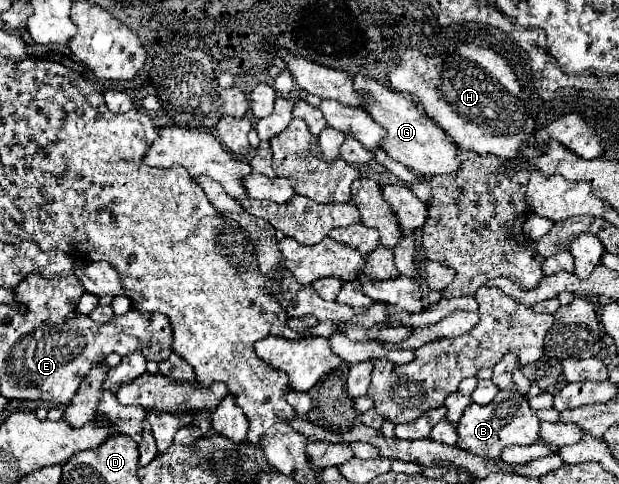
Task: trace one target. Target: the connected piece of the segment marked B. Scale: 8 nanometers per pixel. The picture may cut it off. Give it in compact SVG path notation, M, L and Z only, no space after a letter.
M495 397L489 405L471 405L463 419L457 423L457 447L483 455L485 459L499 459L501 451L509 445L531 445L539 439L539 419L529 409L527 399L519 397Z

